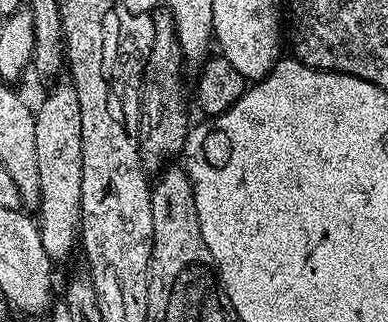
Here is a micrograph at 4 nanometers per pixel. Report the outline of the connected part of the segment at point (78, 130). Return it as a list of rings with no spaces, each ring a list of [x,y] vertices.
[[[62,80],[50,85],[46,93],[48,95],[43,99],[42,106],[36,109],[36,116],[34,118],[34,126],[36,127],[36,167],[40,171],[40,195],[42,196],[42,200],[36,206],[36,212],[38,212],[38,215],[36,214],[36,222],[40,239],[43,240],[44,250],[47,251],[54,263],[68,260],[73,255],[74,248],[76,250],[79,248],[80,226],[82,224],[82,124],[80,123],[80,99],[76,99],[76,87],[69,80]]]

